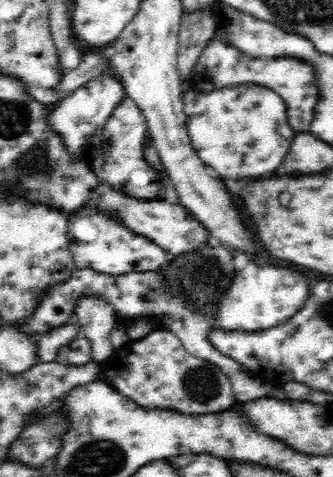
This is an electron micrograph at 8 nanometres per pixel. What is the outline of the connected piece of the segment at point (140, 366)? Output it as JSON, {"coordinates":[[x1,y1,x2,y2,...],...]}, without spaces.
{"coordinates":[[168,330,154,331,141,340,130,341,122,351,105,362,100,379,145,408,174,410,186,415,206,415,223,412,237,403,228,376,216,364,190,354,180,338]]}

